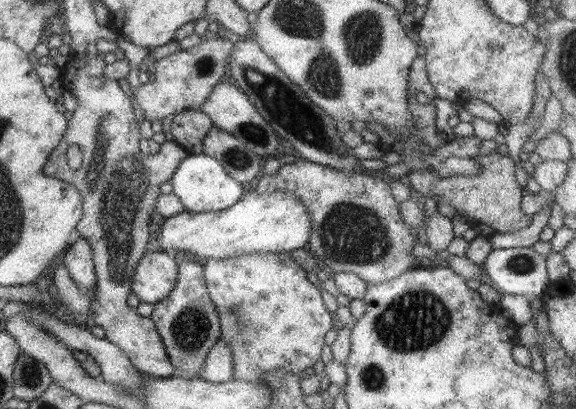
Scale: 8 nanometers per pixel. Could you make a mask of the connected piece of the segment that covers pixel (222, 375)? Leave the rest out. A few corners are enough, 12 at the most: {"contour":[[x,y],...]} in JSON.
{"contour":[[220,338],[206,355],[200,378],[232,379],[232,351]]}

